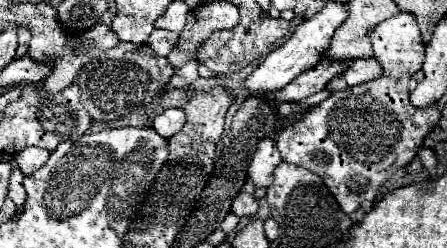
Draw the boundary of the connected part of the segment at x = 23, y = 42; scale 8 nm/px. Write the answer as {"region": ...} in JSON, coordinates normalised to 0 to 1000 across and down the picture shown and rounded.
{"region":[[[40,113],[40,202],[36,202],[36,226],[54,226],[63,210],[63,185],[67,185],[67,129],[54,121],[54,113]]]}

